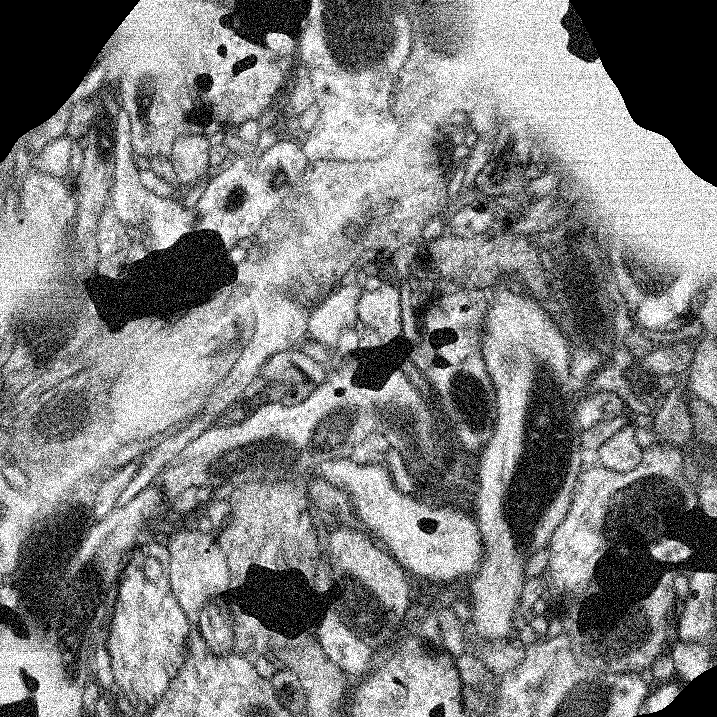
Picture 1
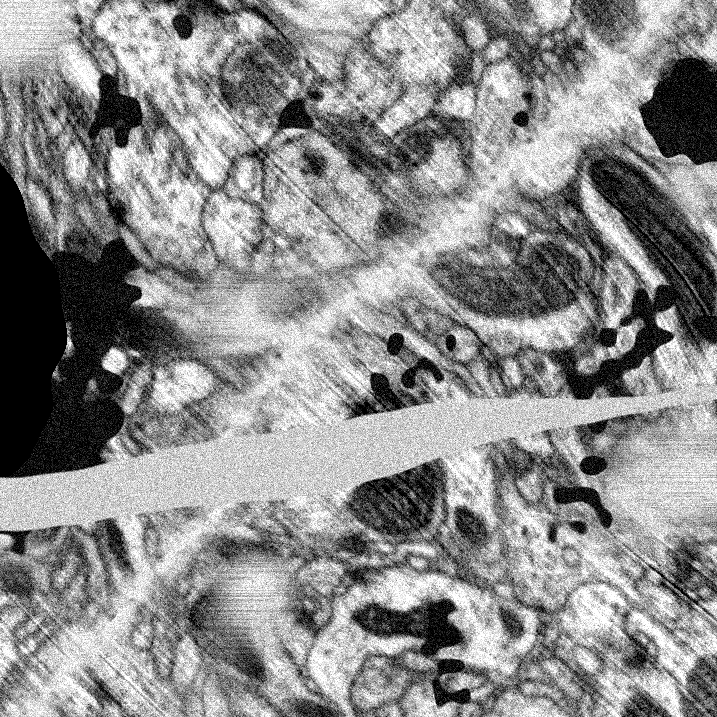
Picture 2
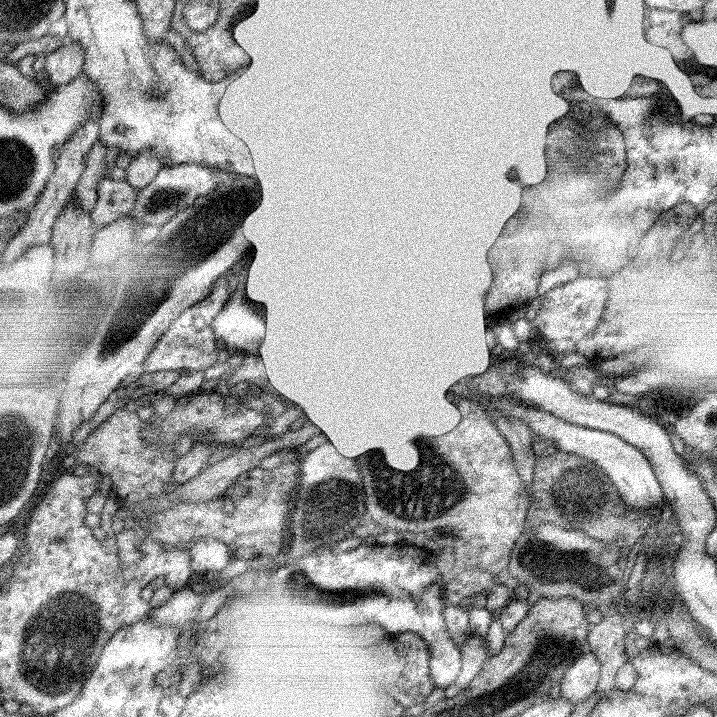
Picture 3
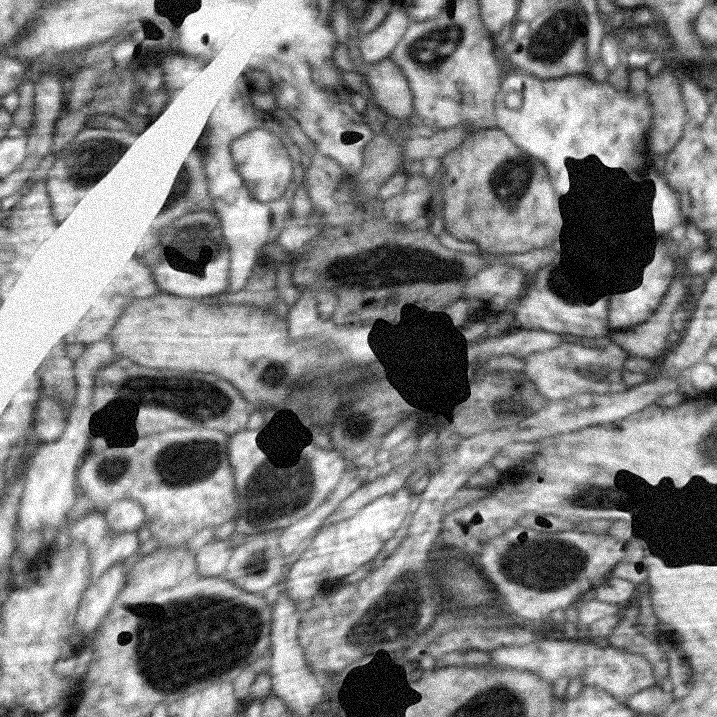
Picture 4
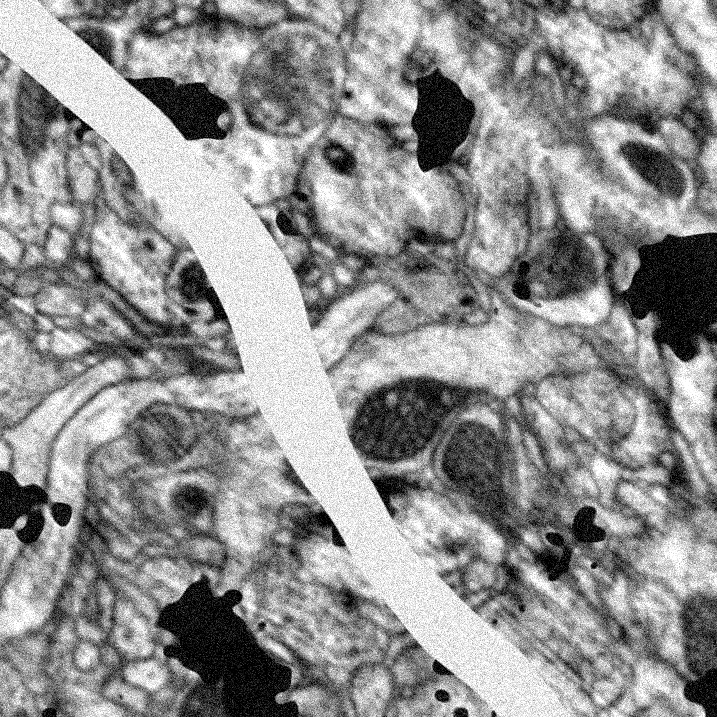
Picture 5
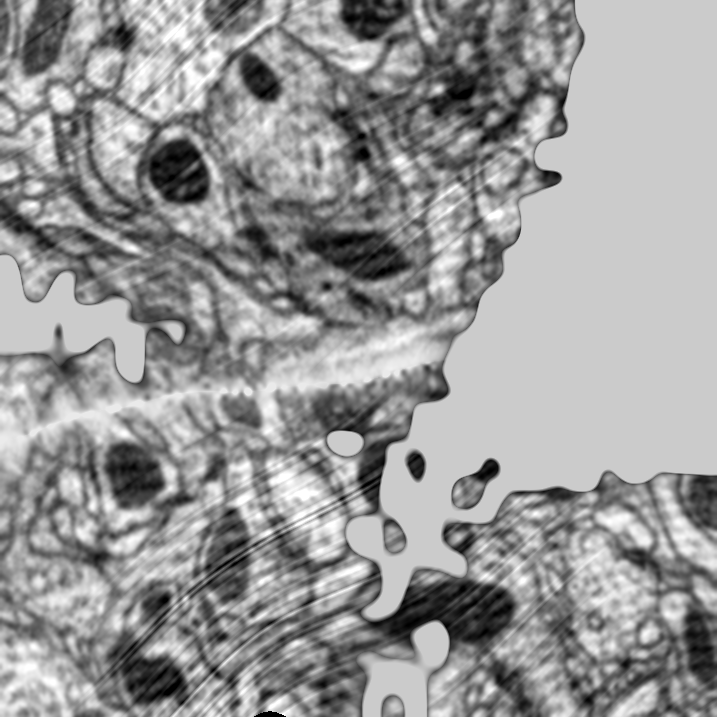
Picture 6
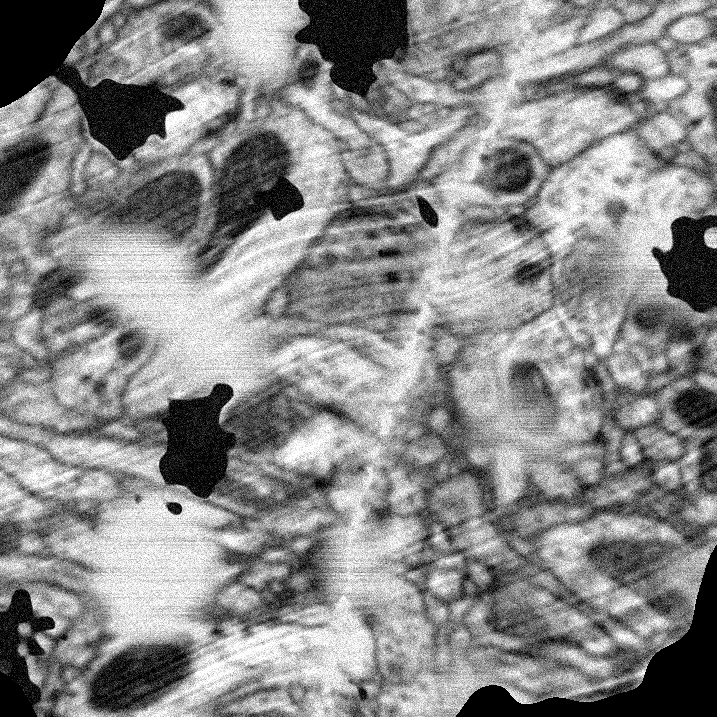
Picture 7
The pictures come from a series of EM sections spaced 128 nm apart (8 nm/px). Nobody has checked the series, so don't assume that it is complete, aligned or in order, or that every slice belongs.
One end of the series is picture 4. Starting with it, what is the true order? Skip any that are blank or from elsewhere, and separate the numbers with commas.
4, 6, 7, 5, 3, 2, 1

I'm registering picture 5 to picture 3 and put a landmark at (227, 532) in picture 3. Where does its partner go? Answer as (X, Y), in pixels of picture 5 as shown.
(549, 496)

